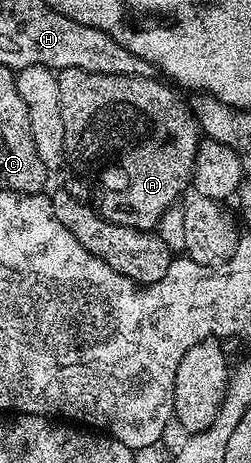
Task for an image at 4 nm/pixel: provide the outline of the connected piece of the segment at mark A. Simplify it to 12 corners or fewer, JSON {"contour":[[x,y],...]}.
{"contour":[[57,73],[68,168],[156,230],[193,179],[190,102],[156,76]]}

